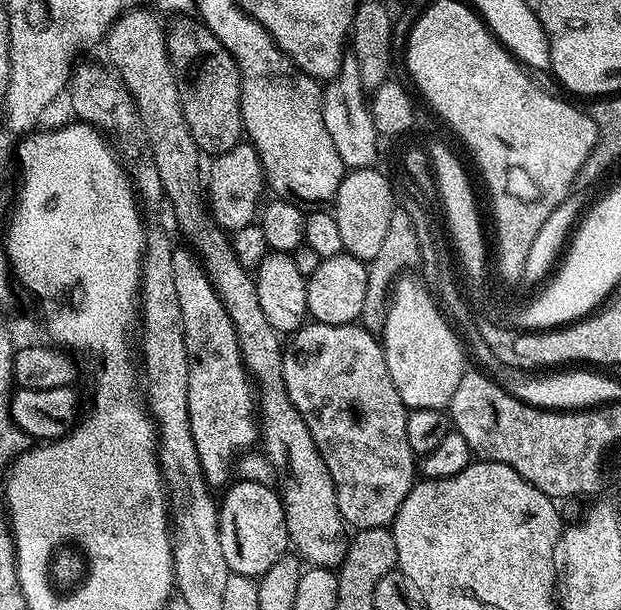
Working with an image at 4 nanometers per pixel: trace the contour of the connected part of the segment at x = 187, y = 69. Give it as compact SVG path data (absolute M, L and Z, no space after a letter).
M178 17L173 21L175 23L171 27L169 25L165 34L167 52L170 55L174 74L177 76L179 100L182 102L184 121L187 122L192 138L203 156L223 155L228 153L237 143L243 142L244 139L240 69L236 65L232 53L228 53L228 49L224 49L224 45L220 45L220 41L215 35L197 18Z

